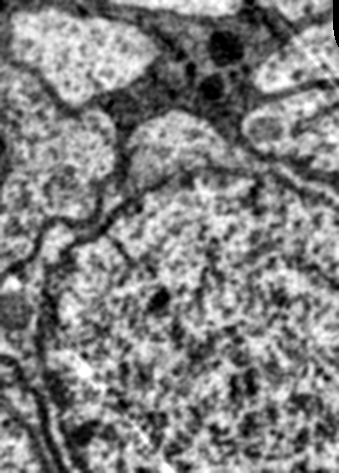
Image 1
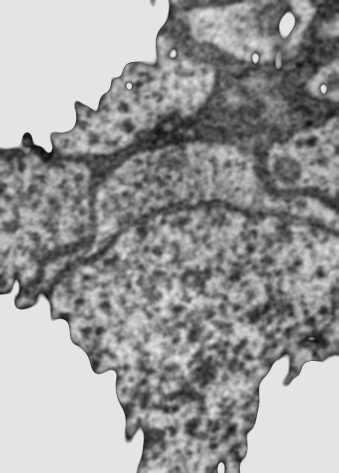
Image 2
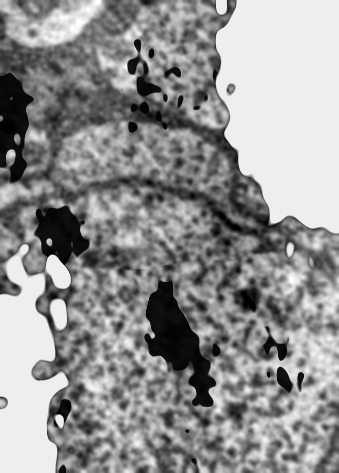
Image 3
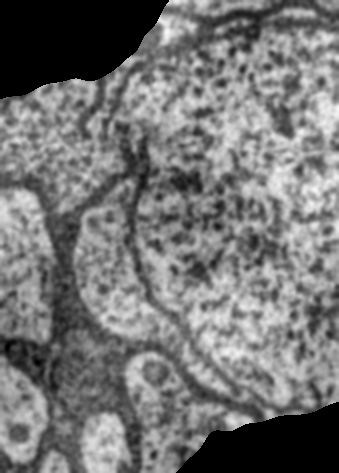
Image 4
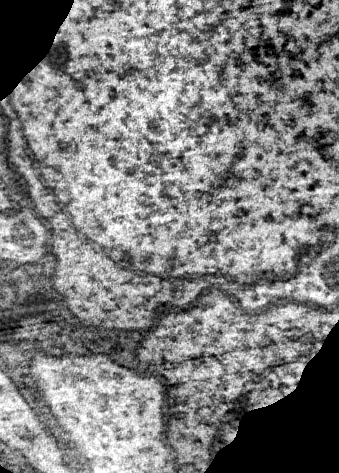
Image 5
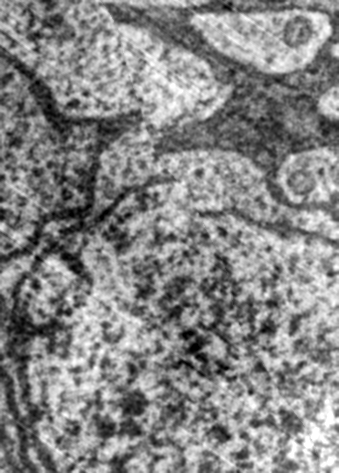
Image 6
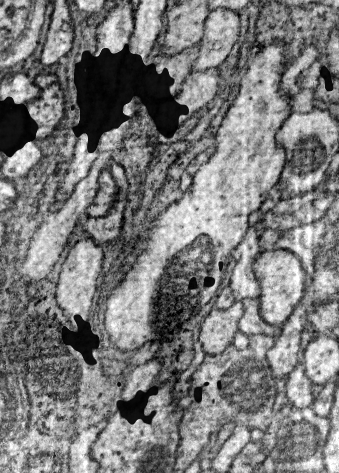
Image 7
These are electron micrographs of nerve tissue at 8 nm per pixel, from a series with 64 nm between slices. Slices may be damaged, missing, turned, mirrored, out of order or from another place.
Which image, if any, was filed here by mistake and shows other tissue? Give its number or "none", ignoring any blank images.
7

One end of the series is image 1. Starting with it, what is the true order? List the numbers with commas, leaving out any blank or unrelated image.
1, 5, 4, 6, 2, 3

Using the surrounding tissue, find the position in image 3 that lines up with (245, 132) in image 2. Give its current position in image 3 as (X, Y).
(75, 113)

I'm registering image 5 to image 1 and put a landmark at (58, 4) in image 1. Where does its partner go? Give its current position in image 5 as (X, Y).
(98, 471)

